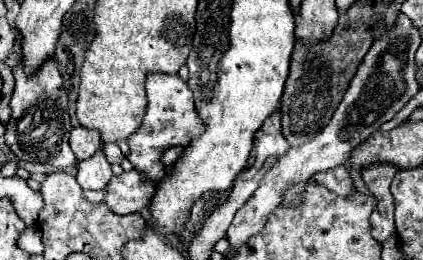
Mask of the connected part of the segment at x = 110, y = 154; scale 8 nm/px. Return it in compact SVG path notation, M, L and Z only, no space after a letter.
M107 143L103 144L103 152L105 152L105 156L111 165L113 164L121 164L123 162L123 152L119 150L119 146L116 143Z

